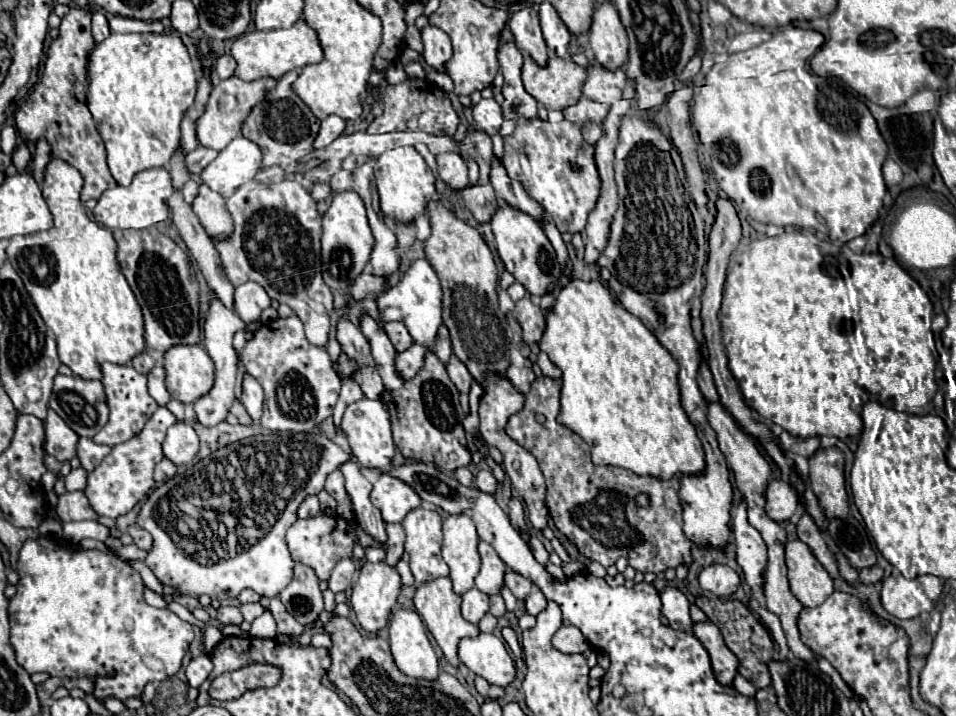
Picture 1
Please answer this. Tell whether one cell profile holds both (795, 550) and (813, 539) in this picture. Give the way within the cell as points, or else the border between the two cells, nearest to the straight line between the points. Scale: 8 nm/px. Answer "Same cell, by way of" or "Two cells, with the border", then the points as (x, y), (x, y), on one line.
Two cells, with the border (798, 538), (809, 547), (817, 561), (823, 565), (825, 571), (836, 582)

